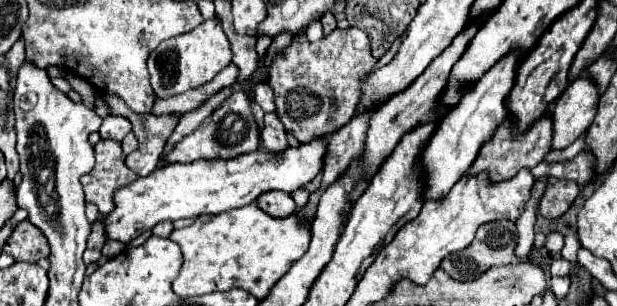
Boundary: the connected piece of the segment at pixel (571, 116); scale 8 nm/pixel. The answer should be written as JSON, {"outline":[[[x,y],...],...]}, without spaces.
{"outline":[[[591,77],[571,81],[553,109],[553,149],[565,149],[593,123],[601,93]]]}

